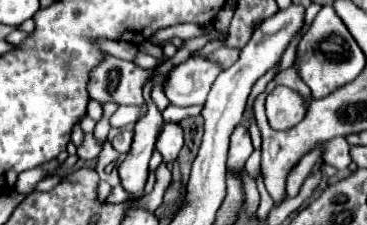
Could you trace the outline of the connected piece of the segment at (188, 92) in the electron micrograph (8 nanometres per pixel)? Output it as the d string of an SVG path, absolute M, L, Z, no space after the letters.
M203 56L189 58L187 62L175 66L169 72L165 94L175 106L205 104L205 96L219 72L221 68L217 64L207 62Z

